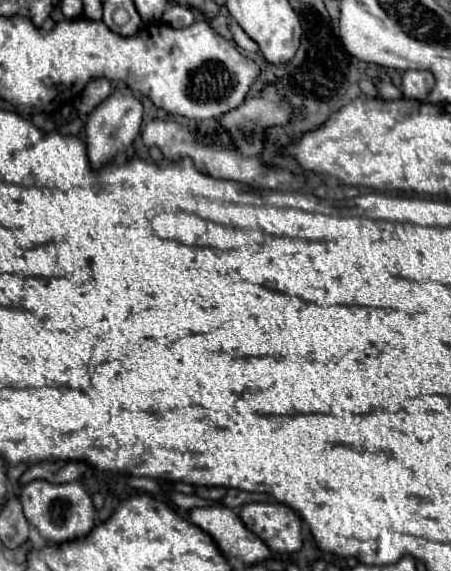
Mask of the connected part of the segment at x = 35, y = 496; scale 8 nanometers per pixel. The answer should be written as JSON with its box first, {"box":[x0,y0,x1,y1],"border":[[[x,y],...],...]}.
{"box":[20,480,94,544],"border":[[[44,480],[28,482],[20,492],[20,502],[24,508],[26,520],[38,528],[40,536],[50,544],[64,544],[78,538],[84,538],[94,528],[94,504],[90,494],[82,488],[80,482],[50,484]]]}

